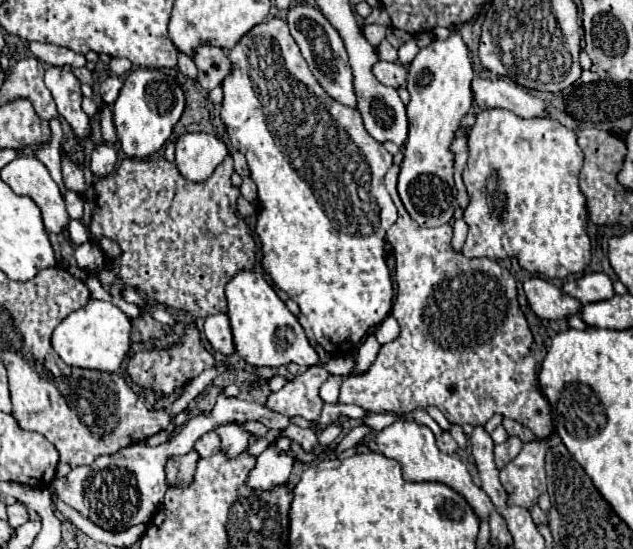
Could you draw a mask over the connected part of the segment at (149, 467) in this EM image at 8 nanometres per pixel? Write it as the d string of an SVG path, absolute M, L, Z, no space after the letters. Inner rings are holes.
M220 392L217 395L215 406L208 416L190 418L182 430L170 438L168 442L148 448L140 444L132 444L128 448L122 448L120 452L112 456L100 456L90 466L78 466L72 468L64 478L54 478L50 488L54 486L54 494L68 504L70 508L78 510L82 516L90 518L94 524L102 526L104 530L126 530L136 524L146 524L152 520L152 516L162 506L164 494L168 490L164 468L168 458L188 454L192 450L192 444L206 432L210 432L217 424L228 424L236 420L238 424L248 420L258 420L270 430L284 430L290 424L290 418L268 410L262 404L246 402L240 398L224 397Z

